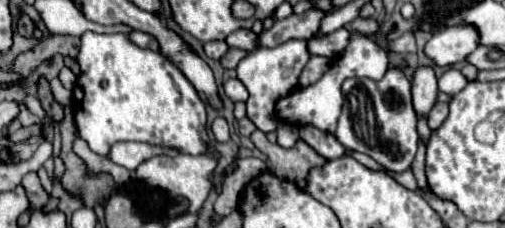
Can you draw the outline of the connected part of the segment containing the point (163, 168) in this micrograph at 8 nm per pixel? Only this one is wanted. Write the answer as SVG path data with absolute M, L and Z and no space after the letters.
M189 154L153 156L153 160L145 160L145 164L139 164L137 180L165 192L171 198L185 196L189 200L189 210L197 212L211 190L209 176L213 170L215 170L215 160L209 154L203 154L203 156L189 156Z

